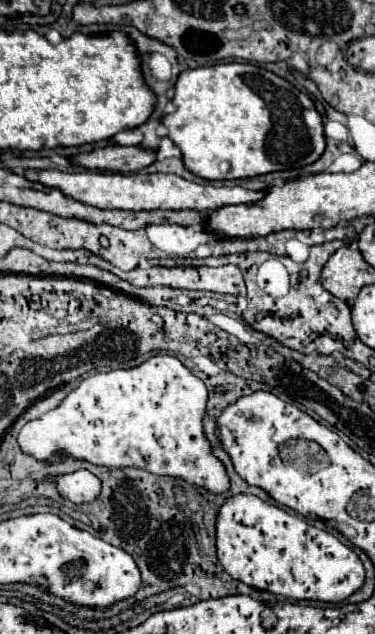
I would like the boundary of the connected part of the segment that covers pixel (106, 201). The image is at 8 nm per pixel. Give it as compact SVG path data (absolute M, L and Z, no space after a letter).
M25 171L25 177L31 181L41 181L43 185L57 187L65 195L99 207L99 209L127 209L127 211L141 211L141 209L195 209L195 211L215 211L225 205L239 205L239 203L255 203L265 197L265 189L245 189L245 187L213 187L201 185L195 181L187 181L173 173L99 173L99 171L83 171L83 173L61 173L61 171Z

